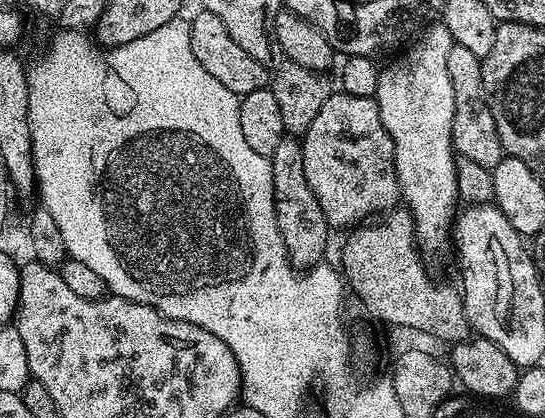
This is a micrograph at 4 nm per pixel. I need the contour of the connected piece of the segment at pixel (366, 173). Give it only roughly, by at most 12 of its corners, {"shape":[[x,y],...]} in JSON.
{"shape":[[334,91],[303,133],[330,229],[398,203],[374,97]]}

